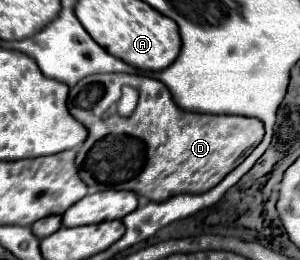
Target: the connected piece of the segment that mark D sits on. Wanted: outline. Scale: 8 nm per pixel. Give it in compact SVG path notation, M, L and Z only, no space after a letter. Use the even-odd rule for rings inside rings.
M88 75L70 89L68 111L88 129L88 137L76 153L78 173L88 189L126 189L148 201L166 201L180 193L206 193L264 137L264 125L260 119L180 109L168 87L146 75ZM122 85L138 89L140 109L136 109L132 117L112 115L110 119L102 119L108 105L118 101Z

